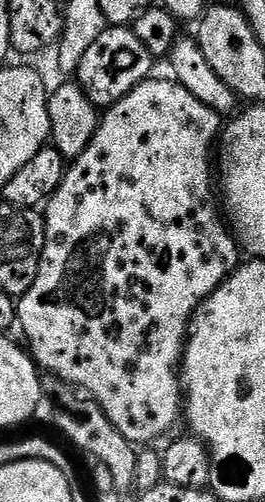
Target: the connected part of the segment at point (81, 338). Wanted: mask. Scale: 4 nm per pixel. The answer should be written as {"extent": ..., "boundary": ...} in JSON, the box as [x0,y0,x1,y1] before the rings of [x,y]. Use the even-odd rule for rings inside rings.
{"extent":[17,77,241,447],"boundary":[[[157,77],[148,78],[136,89],[129,91],[129,95],[122,97],[117,104],[110,106],[100,116],[99,126],[89,147],[85,147],[81,156],[74,158],[57,191],[51,196],[51,200],[46,202],[47,230],[37,279],[33,287],[29,287],[27,294],[17,301],[17,325],[20,330],[23,328],[23,333],[27,336],[25,345],[36,366],[44,374],[51,373],[47,375],[66,381],[68,385],[76,386],[94,397],[95,402],[105,411],[105,415],[109,415],[117,431],[121,431],[121,435],[125,435],[125,439],[129,439],[136,447],[150,446],[155,443],[151,441],[165,436],[178,421],[181,421],[181,414],[185,409],[181,366],[187,348],[191,319],[200,305],[207,301],[241,264],[241,246],[233,236],[228,222],[221,216],[221,209],[217,204],[217,189],[216,186],[215,189],[211,186],[213,150],[220,137],[220,114],[205,107],[205,103],[200,103],[194,95],[189,95],[189,91],[174,79],[167,81]]]}

